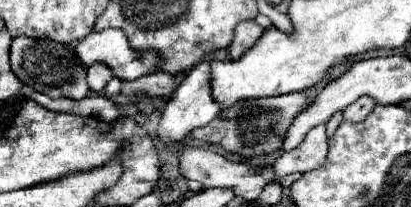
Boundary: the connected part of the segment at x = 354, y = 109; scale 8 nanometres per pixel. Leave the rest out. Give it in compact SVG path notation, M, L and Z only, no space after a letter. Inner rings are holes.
M363 95L343 111L343 119L347 119L347 121L363 121L373 107L375 107L375 101L369 99L367 95Z

